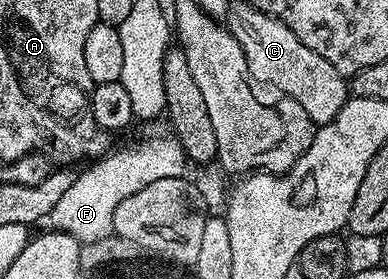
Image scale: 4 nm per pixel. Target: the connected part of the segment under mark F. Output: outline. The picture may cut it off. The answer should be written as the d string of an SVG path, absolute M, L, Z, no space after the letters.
M165 133L145 140L142 145L117 149L92 162L92 166L83 173L76 174L73 185L65 191L51 212L49 223L56 232L71 234L80 244L112 236L113 213L122 200L159 179L186 174L187 160L174 134Z

